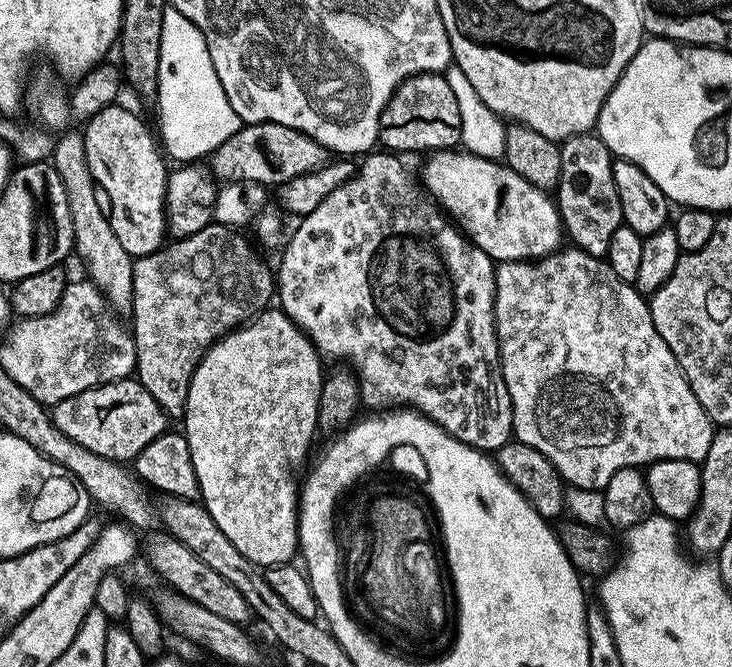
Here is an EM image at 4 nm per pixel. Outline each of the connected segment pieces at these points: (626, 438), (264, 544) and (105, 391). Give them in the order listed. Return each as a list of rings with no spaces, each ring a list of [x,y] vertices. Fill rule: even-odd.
[[[575,246],[566,248],[548,256],[530,260],[505,260],[496,264],[496,339],[500,341],[500,369],[512,403],[515,439],[526,446],[534,446],[534,450],[542,453],[571,487],[573,484],[576,488],[585,488],[583,491],[588,494],[599,493],[608,485],[610,478],[614,478],[614,474],[623,468],[647,466],[658,460],[689,460],[700,464],[710,450],[714,425],[706,410],[702,410],[698,398],[694,398],[694,390],[690,390],[690,382],[686,382],[670,346],[662,342],[662,334],[658,334],[654,326],[649,301],[633,285],[618,278],[618,274],[610,270],[607,259],[592,256]]]
[[[265,310],[259,316],[248,321],[247,324],[228,333],[213,344],[210,351],[204,355],[198,370],[194,370],[194,378],[190,382],[190,390],[186,394],[186,406],[182,417],[182,434],[190,446],[190,458],[194,462],[194,474],[198,474],[200,500],[217,523],[218,529],[234,544],[235,550],[261,569],[273,568],[275,564],[287,564],[295,557],[300,543],[298,531],[298,484],[296,488],[296,471],[304,464],[308,456],[308,447],[312,444],[312,435],[317,435],[316,419],[320,413],[320,392],[324,388],[326,372],[320,369],[322,357],[305,336],[297,324],[283,312],[283,310]]]
[[[135,378],[82,390],[82,394],[74,394],[54,405],[50,415],[53,426],[66,438],[94,454],[119,462],[135,461],[139,452],[146,450],[146,446],[150,446],[154,438],[170,428],[170,417]]]

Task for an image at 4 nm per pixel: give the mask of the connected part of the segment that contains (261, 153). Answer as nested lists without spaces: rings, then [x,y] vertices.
[[[244,124],[222,146],[210,153],[212,160],[211,175],[217,181],[256,180],[265,186],[279,186],[298,178],[307,172],[313,172],[326,164],[326,150],[318,142],[290,126],[281,124]]]

